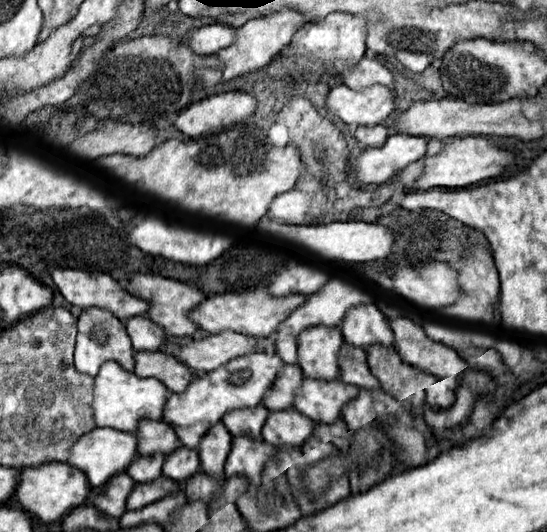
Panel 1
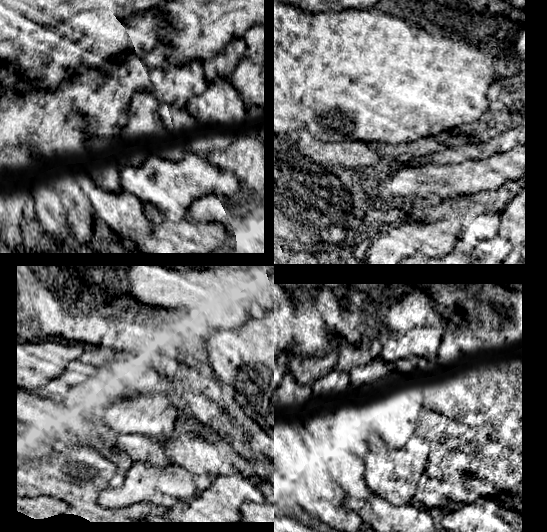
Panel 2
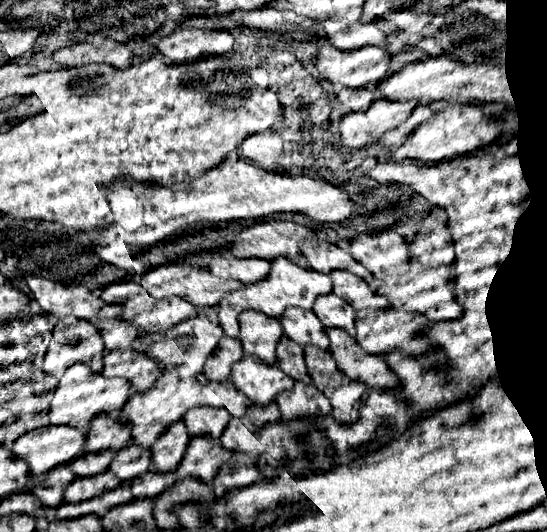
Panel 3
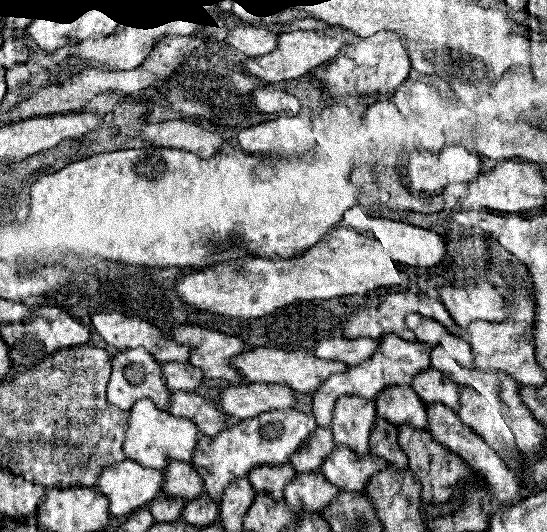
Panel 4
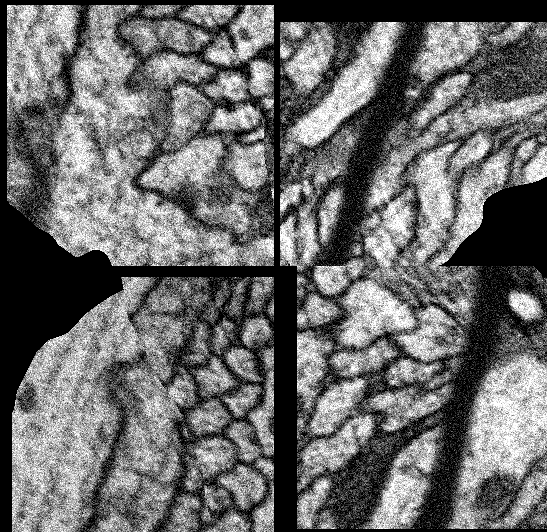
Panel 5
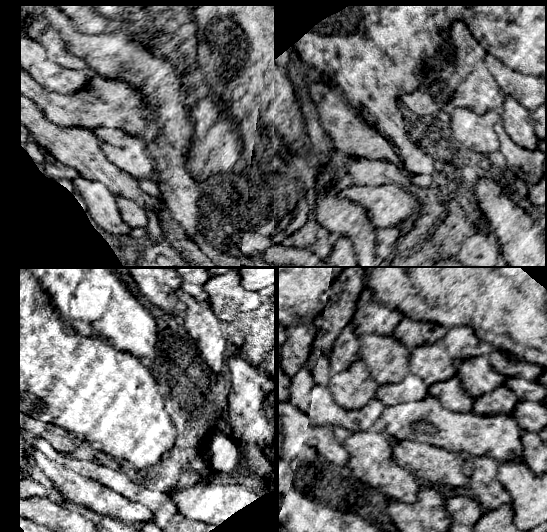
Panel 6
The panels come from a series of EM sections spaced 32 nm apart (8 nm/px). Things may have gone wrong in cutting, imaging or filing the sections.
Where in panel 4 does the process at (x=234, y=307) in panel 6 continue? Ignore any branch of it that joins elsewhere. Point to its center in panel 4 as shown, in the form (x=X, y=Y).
(x=135, y=375)

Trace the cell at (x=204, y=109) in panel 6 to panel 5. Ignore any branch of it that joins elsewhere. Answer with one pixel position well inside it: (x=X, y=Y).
(x=451, y=88)

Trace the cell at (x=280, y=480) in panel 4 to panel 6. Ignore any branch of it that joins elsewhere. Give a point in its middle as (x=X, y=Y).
(x=449, y=391)

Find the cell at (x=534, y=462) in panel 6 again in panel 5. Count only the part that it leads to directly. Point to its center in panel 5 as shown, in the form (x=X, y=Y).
(x=316, y=312)

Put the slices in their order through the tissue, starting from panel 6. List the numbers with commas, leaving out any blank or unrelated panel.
6, 5, 2, 3, 1, 4

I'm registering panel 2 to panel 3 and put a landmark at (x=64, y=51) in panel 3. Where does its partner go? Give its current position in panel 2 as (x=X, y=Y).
(x=361, y=161)

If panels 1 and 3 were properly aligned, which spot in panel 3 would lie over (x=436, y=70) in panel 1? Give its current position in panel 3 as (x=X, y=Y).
(x=436, y=28)

